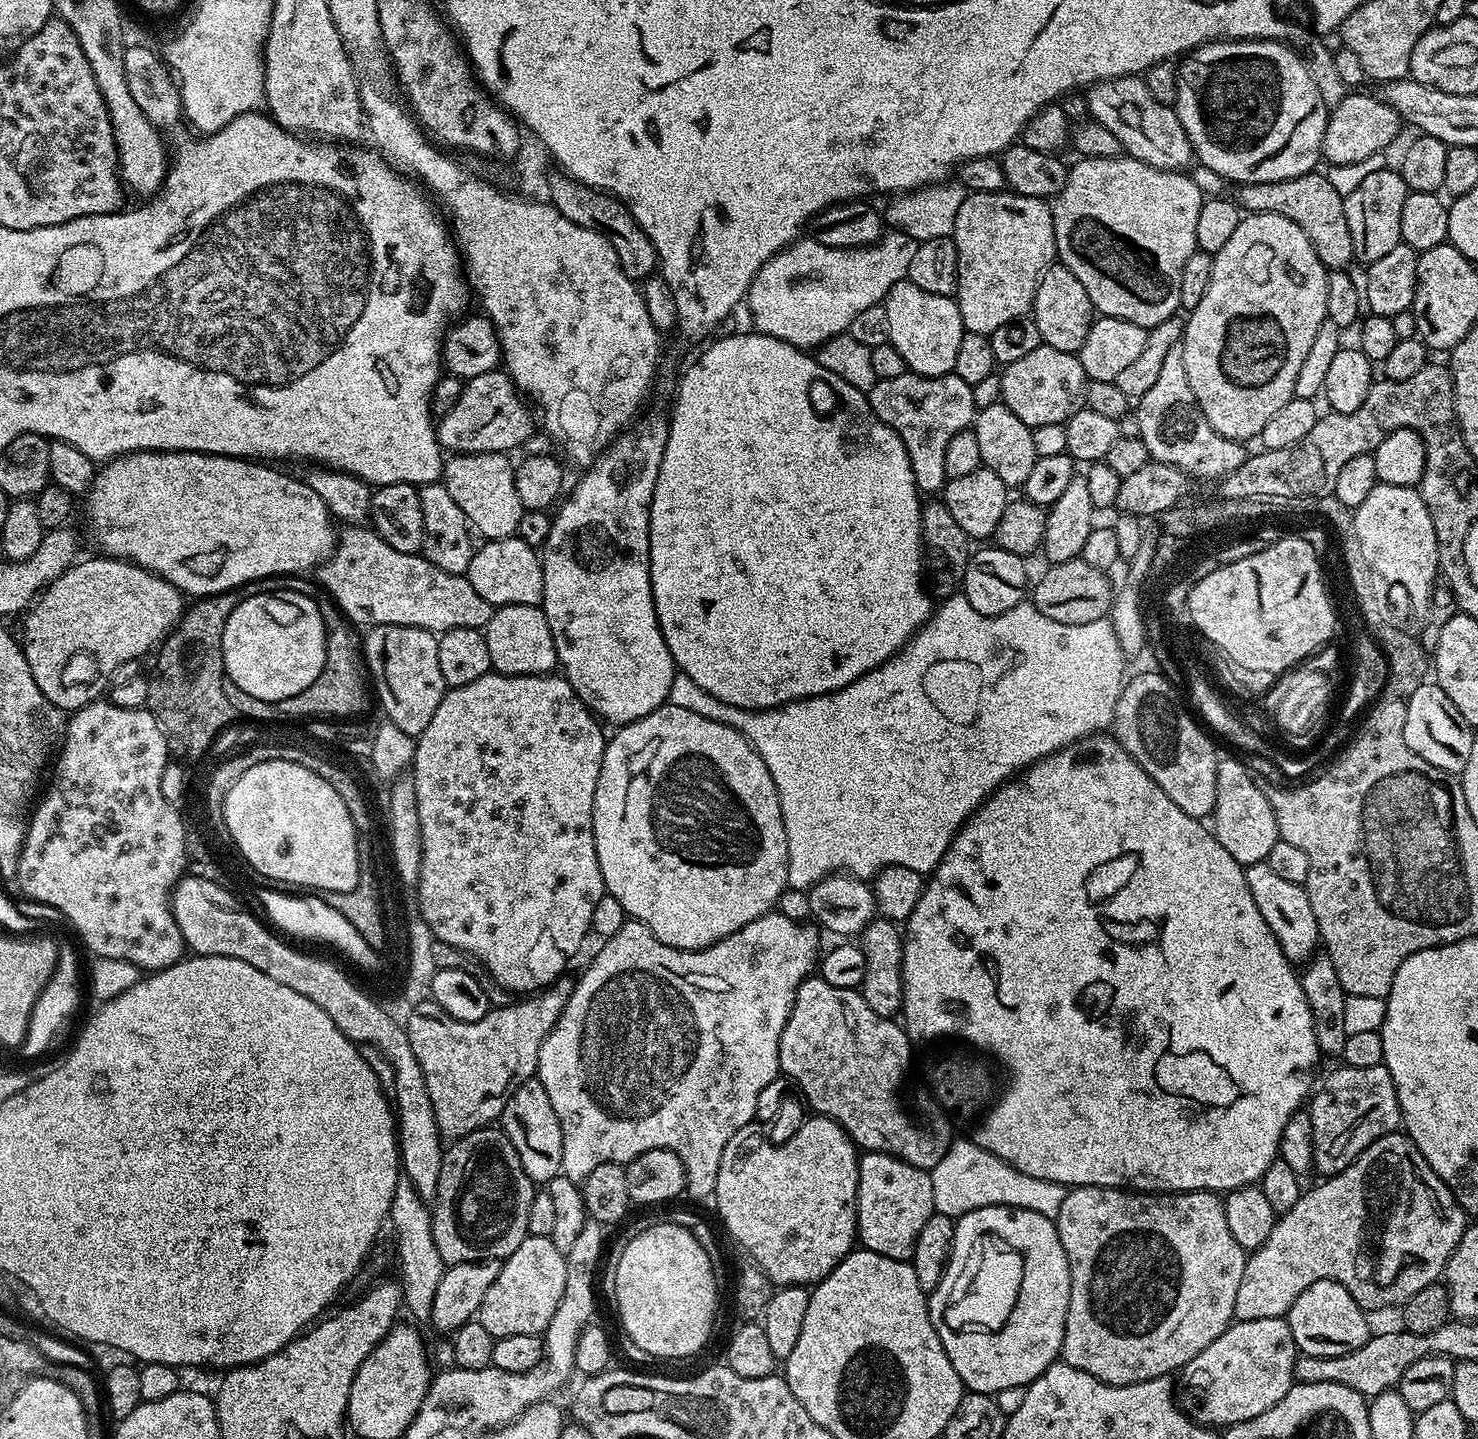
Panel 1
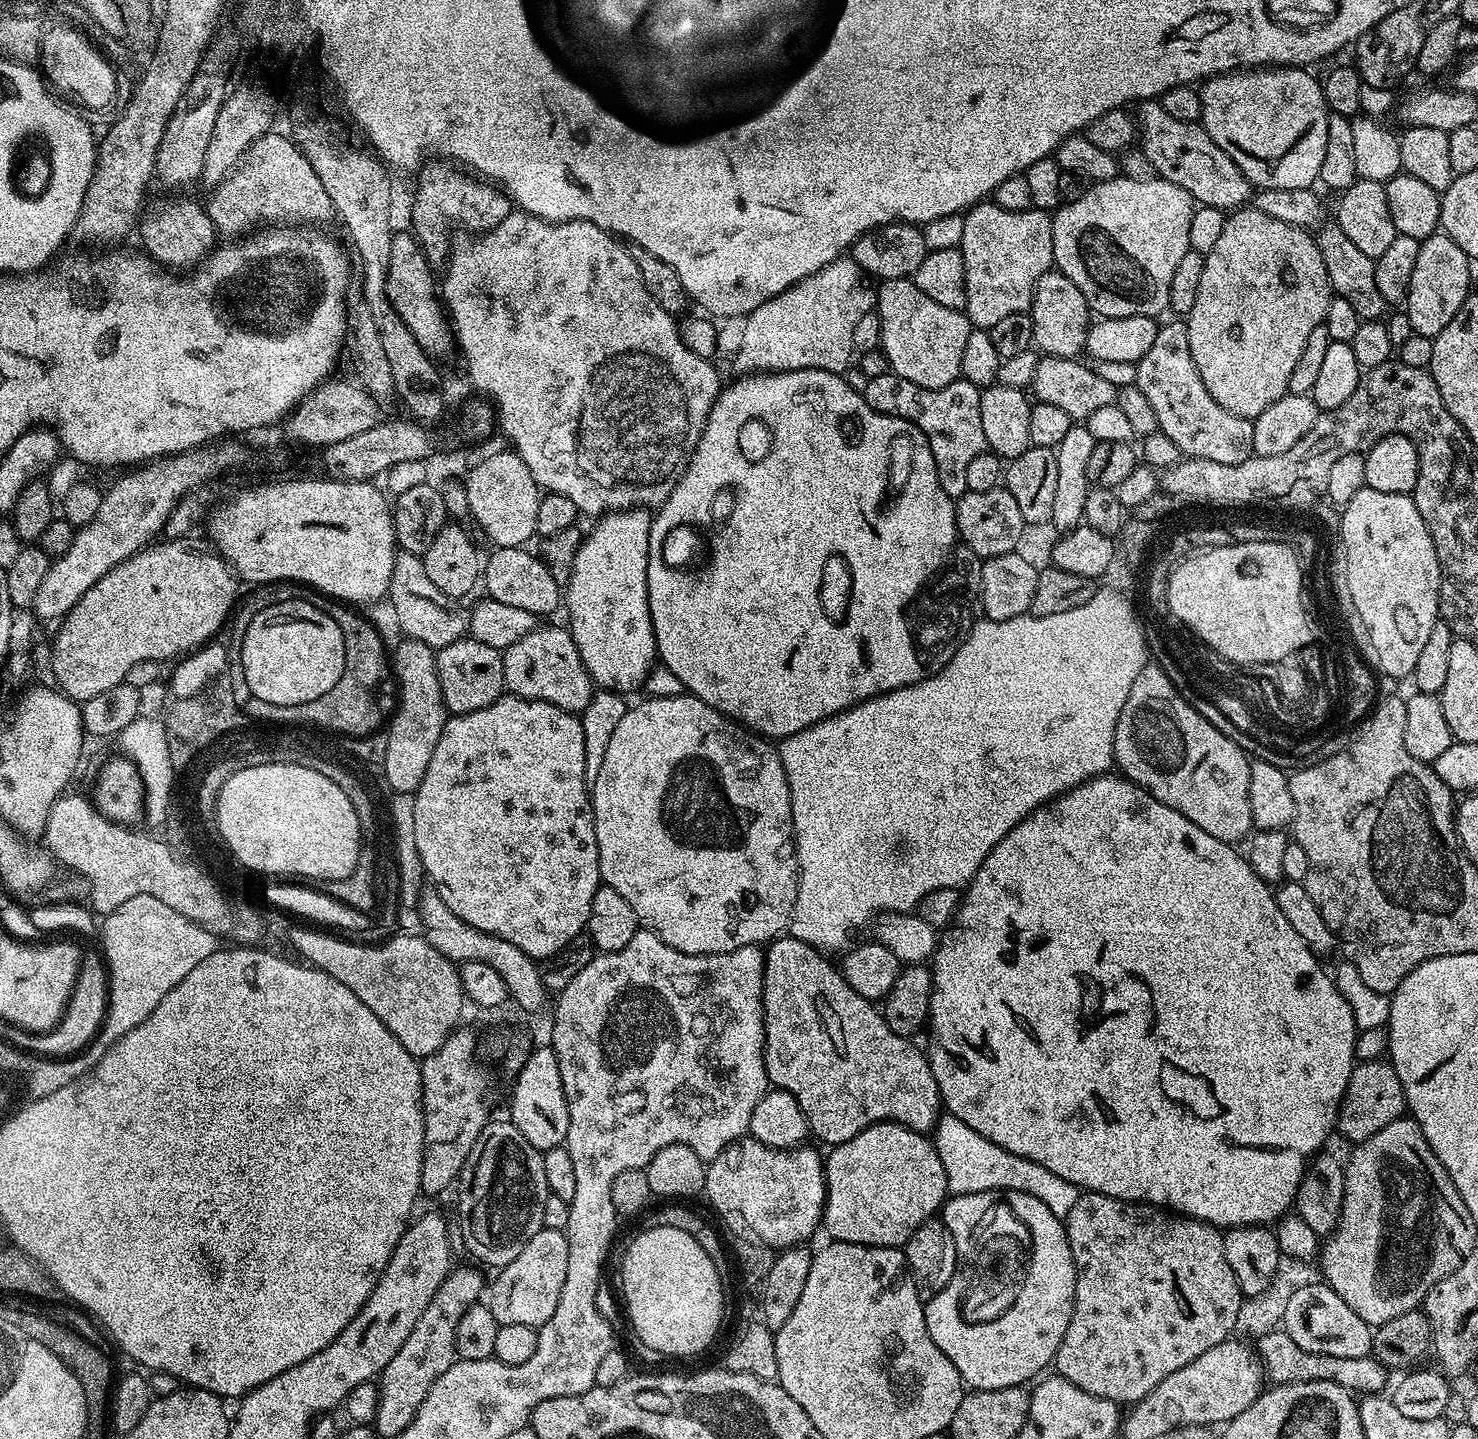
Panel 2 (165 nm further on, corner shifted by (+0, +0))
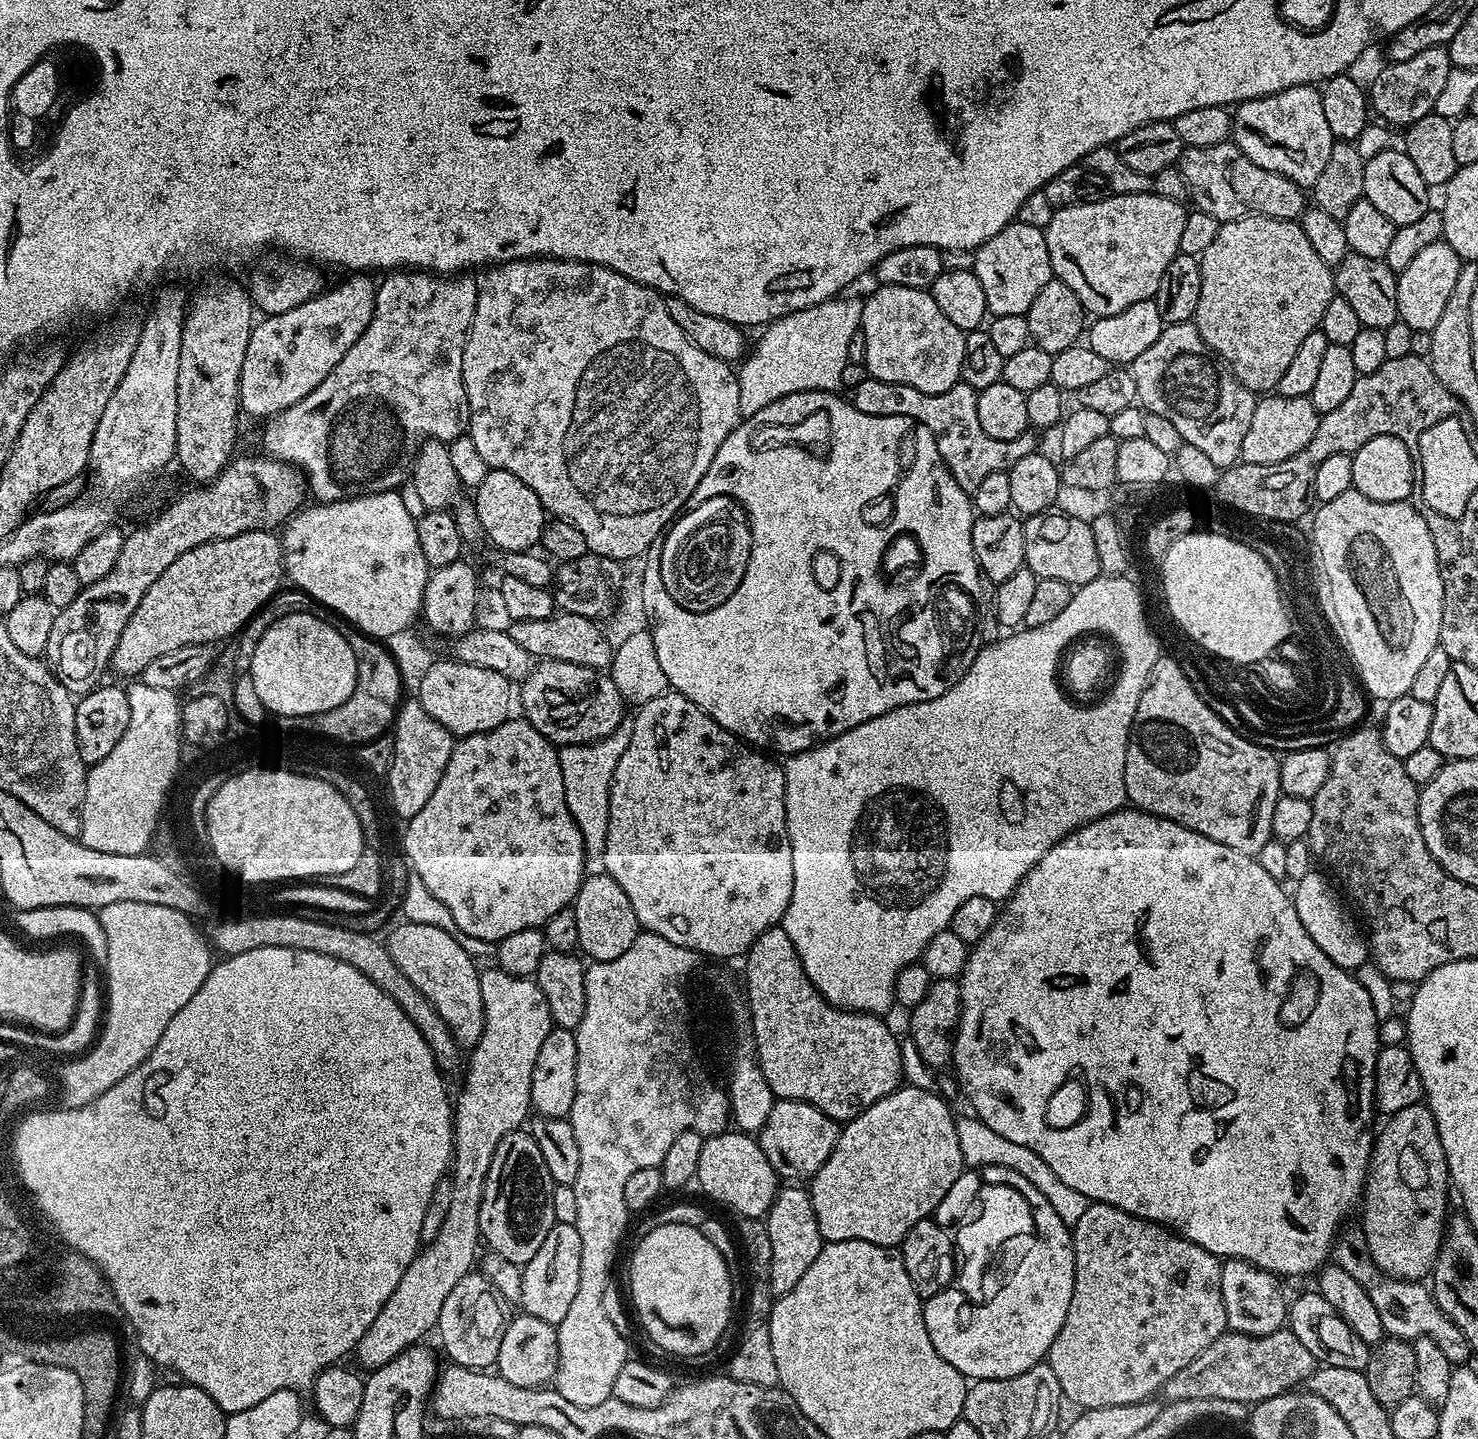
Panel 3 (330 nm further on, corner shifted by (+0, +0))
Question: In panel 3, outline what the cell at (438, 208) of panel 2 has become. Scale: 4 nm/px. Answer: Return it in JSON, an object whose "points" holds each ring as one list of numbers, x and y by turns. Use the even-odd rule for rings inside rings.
{"points":[[392,270,383,281,379,281,376,289,376,305,372,307,370,322,362,330,362,334,346,350,342,362,334,366,322,378,322,382,306,398,299,400,294,406,277,416,271,417,264,428,264,448,267,455,284,460,288,464,295,464,308,478,308,487,311,495,319,503,329,504,335,500,349,500,355,496,369,496,375,492,390,492,399,489,409,479,412,470,412,459,415,458,418,449,433,441,442,440,451,442,465,435,468,426,468,399,466,398,466,386,462,378,462,354,466,346,466,338,470,326,474,322,474,310,476,309,476,293,478,280,472,274,433,274,427,270]]}

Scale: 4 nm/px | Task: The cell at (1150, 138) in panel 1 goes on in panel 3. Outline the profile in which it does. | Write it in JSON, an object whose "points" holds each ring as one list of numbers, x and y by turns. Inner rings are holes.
{"points":[[1225,142,1218,146,1185,147,1178,167,1182,178,1186,178,1191,203,1196,203,1193,205,1199,211,1210,214,1215,220,1223,222,1243,216,1269,216,1299,221,1304,215,1305,189,1282,174,1274,174,1274,170,1254,166,1237,144]]}

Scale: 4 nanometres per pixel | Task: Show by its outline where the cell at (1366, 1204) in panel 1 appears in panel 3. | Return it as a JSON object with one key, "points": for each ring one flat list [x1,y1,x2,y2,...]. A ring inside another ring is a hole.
{"points":[[1421,1102,1414,1106,1406,1106,1406,1110,1398,1110,1387,1117,1384,1129,1377,1131,1374,1136,1372,1146,1372,1161,1368,1163,1368,1179,1362,1193,1362,1208,1364,1204,1364,1220,1362,1227,1364,1237,1368,1243,1368,1249,1372,1255,1372,1261,1380,1267,1380,1271,1387,1276,1393,1276,1396,1280,1414,1280,1423,1281,1429,1275,1436,1261,1436,1256,1440,1253,1440,1243,1444,1241,1446,1231,1446,1221,1449,1219,1448,1212,1448,1192,1450,1193,1450,1181,1448,1179,1448,1163,1446,1154,1442,1150,1442,1142,1438,1138,1438,1126,1434,1122,1434,1114,1428,1109,1427,1103]]}

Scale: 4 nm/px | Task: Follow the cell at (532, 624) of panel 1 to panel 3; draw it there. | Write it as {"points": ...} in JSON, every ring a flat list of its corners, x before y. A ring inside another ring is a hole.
{"points":[[540,660,524,677,518,688,518,708,524,711,521,712,523,719,532,724,538,734,557,746,594,743,610,734,626,715,625,702,618,694,618,686,614,686,611,675,561,660]]}

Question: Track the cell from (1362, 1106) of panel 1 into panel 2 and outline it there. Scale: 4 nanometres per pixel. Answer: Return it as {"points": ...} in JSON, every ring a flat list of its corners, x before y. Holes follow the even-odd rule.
{"points":[[1387,1059,1365,1060,1357,1063,1348,1076,1348,1089,1340,1104,1338,1132,1351,1142,1359,1142,1378,1134,1382,1126,1401,1119,1405,1112,1402,1082,1398,1082,1398,1074,1391,1063]]}

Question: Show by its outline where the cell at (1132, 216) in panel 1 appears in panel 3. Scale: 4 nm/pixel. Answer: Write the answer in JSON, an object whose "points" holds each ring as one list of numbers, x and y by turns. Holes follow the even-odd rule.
{"points":[[1155,191,1143,192,1142,194,1108,194,1105,200,1086,200,1067,204,1065,208,1055,209,1050,218,1050,226,1043,228,1053,277,1062,281,1066,286,1070,286,1070,290,1074,290,1074,294,1078,294,1085,313,1091,314,1093,317,1118,314,1122,310,1126,310,1126,306,1134,306,1134,302,1153,299,1158,290,1158,282,1162,282,1162,274,1166,274,1166,266,1170,266,1174,257,1181,255,1182,226,1186,226,1186,218,1188,217,1185,205,1174,202,1170,198,1157,196]]}

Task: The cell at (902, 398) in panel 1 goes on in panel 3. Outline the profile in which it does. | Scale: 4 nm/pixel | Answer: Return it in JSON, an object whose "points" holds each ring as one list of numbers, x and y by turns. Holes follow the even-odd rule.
{"points":[[869,378,862,382,862,386,854,389,850,399,858,410,862,410,862,414,874,414,882,418,905,416,916,424,926,426,926,430,934,434,938,454,944,459,944,465,950,470,954,482,962,486,964,492,971,494,978,490,978,485,990,474,1007,472,1014,466,1014,462,1026,458,1026,454,1038,448,1031,431,1009,440,990,438,990,434,986,434,986,430,982,430,982,425,978,423,976,393,977,389,963,382,958,382,942,394,926,394,922,390,914,390,914,386]]}

